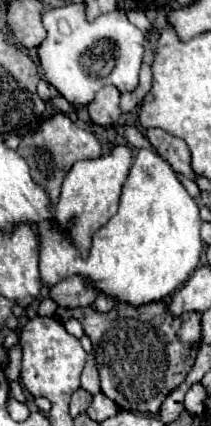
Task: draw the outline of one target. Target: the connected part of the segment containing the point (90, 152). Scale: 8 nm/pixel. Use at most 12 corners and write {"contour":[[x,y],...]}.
{"contour":[[54,114],[20,142],[32,178],[60,196],[76,160],[98,158],[92,132]]}

